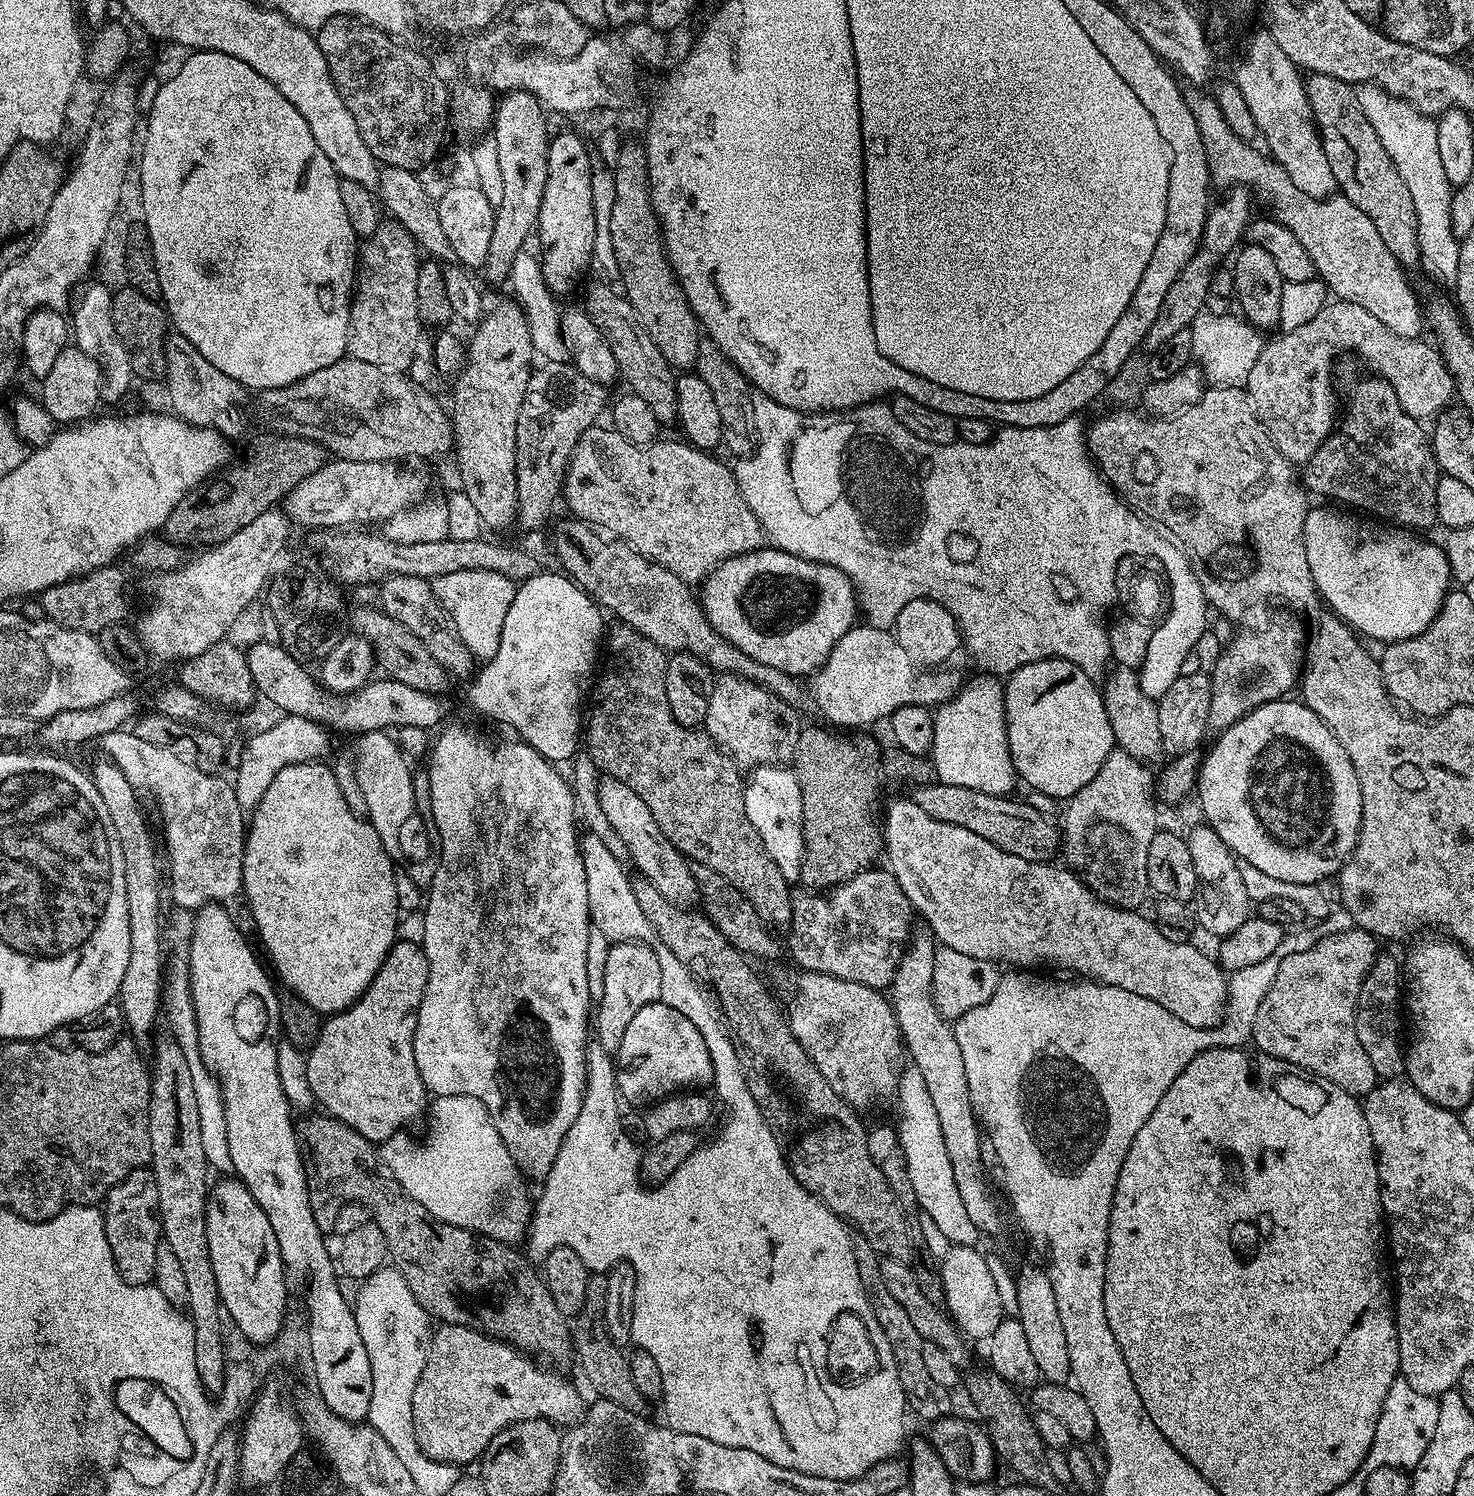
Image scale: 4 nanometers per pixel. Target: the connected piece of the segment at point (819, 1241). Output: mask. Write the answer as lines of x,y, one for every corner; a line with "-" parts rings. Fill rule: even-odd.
592,832
587,837
583,837
580,853
584,859
586,866
586,898
588,899
588,918
595,927
603,928
605,932
611,934
617,941
622,940
636,940
639,944
649,944
649,946
656,952
658,958
658,967
662,970
662,994
660,1000
666,1006
670,1006
674,1010
678,1010
678,1014
686,1014
686,1018
690,1018
690,1022
694,1022
694,1026
698,1026
698,1034
702,1034
702,1042
706,1042
706,1050
710,1050
710,1062
712,1063
712,1084
716,1088
716,1096
720,1099
720,1104
724,1108
728,1108
728,1113
724,1116
724,1125
716,1132
716,1137
713,1138
709,1144
701,1143
692,1154
690,1158
686,1158
686,1162
682,1162
682,1166
678,1166
678,1170
674,1170
674,1174
670,1174
670,1178
666,1178
660,1184
655,1186
646,1186
645,1181
640,1175
640,1158
636,1152
632,1151
631,1145
625,1136
621,1135
620,1128
617,1127
618,1123
622,1121
622,1114
620,1114
620,1104
622,1105
621,1097
616,1090
616,1065
613,1057
604,1047
598,1042
589,1043
586,1050
586,1090
582,1098
582,1110
578,1110
578,1118
574,1118
574,1126
570,1126
570,1130
566,1130
566,1138
562,1138
562,1146
558,1150
558,1154
554,1158
554,1162
550,1166
547,1176
543,1177
542,1184
544,1189
540,1192
540,1197
534,1200
534,1207
530,1217
530,1235
527,1237
526,1245
528,1244
527,1251
533,1257
543,1258
551,1248
558,1246
570,1246
570,1250
574,1250
574,1254
578,1254
578,1258
582,1258
582,1262
588,1267
589,1273
596,1274
601,1271
600,1268
600,1252
604,1255
605,1269
610,1269
618,1263
630,1264
636,1275
636,1285
634,1286
634,1310
630,1318
630,1330
632,1335
630,1337
631,1343
637,1349
646,1351
654,1358
659,1367
659,1373
662,1374
662,1386
664,1393
662,1397
662,1404
664,1404
664,1416
667,1427
674,1429
676,1432
682,1434
698,1434
698,1438
710,1438
710,1442
722,1442
722,1446
738,1446
742,1450
754,1450
754,1454
762,1454
762,1458
766,1458
770,1462
774,1462
778,1466
786,1466
790,1470
798,1470
802,1474
814,1474
822,1478
838,1478
839,1480
855,1480
869,1472
873,1466
878,1462
895,1457
896,1452
905,1443
904,1440
904,1412
906,1416
906,1405
904,1402
904,1391
902,1390
902,1382
898,1382
898,1366
894,1366
894,1353
890,1351
890,1342
886,1342
886,1334
882,1334
882,1326
878,1326
878,1318
874,1318
874,1310
870,1310
870,1302
866,1298
866,1290
862,1286
862,1278
858,1278
858,1262
854,1262
854,1250
852,1249
852,1232
849,1225
840,1217
836,1216
824,1205
821,1200
816,1196
811,1196
808,1191
796,1181
796,1176
789,1170
788,1162
784,1159
782,1145
777,1140
776,1135
772,1133
772,1127
764,1120
764,1113
760,1111
760,1107
754,1102
754,1098
750,1094
750,1090
744,1081
744,1075
740,1069
738,1062
738,1054
736,1053
736,1044
728,1037
728,1032
721,1024
719,1015
710,999
709,993
705,991
701,985
696,983
696,979
690,974
690,970
686,970
686,966
682,966
682,962
678,962
678,958
674,958
674,954
670,949
660,941
656,936
654,926
650,926
650,922
646,919
646,913
642,911
642,906
638,906
638,898
634,898
634,890
632,889
632,880
630,876
624,873
624,868
620,865
618,857
612,853
612,848
599,836
598,833

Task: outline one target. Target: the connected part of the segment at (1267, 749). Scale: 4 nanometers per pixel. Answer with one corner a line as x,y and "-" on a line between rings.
1285,698
1282,700
1275,700
1274,702
1266,702
1262,706
1258,706
1254,710
1250,710
1250,714
1246,714
1238,722
1234,722
1229,728
1223,729
1219,733
1220,736
1216,740
1216,745
1209,750
1208,753
1203,753
1200,762
1200,771
1196,778
1196,786
1194,789
1195,795
1200,795
1200,808
1204,811
1204,816
1207,823
1219,834
1226,846
1238,857
1244,864
1254,866
1256,870
1262,870
1262,874
1270,874
1272,878
1282,878
1284,882
1298,882
1299,884
1320,884
1324,882
1327,876
1335,877
1339,873
1340,869
1348,863
1352,851
1356,848
1356,839
1360,836
1360,823
1362,822
1362,790
1360,789
1360,783
1358,782
1358,774
1354,770
1354,766
1350,762
1350,758
1346,754
1346,750
1338,742
1338,738
1332,733
1332,731
1326,726
1326,722
1322,722
1322,718
1318,718
1318,714
1314,714
1314,710
1310,710
1299,699
1292,700
1293,698

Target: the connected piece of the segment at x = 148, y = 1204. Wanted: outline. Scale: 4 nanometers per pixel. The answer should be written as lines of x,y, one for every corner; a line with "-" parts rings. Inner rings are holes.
139,1168
118,1186
108,1191
108,1195
102,1201
104,1213
104,1229
106,1230
106,1242
110,1242
110,1254
114,1254
114,1266
116,1275
124,1279
125,1284
152,1284
154,1281
154,1262
158,1262
158,1246
162,1242
160,1230
160,1211
158,1210
158,1182
154,1174
148,1168

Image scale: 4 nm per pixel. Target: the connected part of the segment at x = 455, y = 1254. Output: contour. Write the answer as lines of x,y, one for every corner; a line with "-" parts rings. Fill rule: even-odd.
308,1114
303,1117
304,1121
296,1124
296,1141
300,1144
300,1157
304,1163
304,1173
308,1183
308,1197
310,1198
310,1210
314,1214
314,1222
318,1222
321,1230
332,1230
336,1226
336,1209
341,1204
360,1204
368,1212
368,1219
377,1224
382,1233
386,1236
386,1246
391,1263
406,1278
406,1286
410,1286
410,1294
414,1294
417,1302
428,1311
429,1317
440,1324
461,1324
467,1328
472,1328
475,1332
485,1332
487,1336
493,1336
495,1340
504,1340
514,1348
519,1348
525,1354
531,1354
533,1357
540,1356
564,1356
570,1352
570,1328
566,1323
566,1317
554,1306
554,1298
550,1298
550,1290
545,1286
541,1273
536,1272
528,1265
529,1257
527,1255
519,1256
515,1247
499,1244
496,1240
489,1240
479,1234
473,1234
467,1228
459,1228
453,1224
447,1224
441,1220
432,1219
430,1210
426,1210
424,1204
416,1201
415,1195
406,1193
400,1189
401,1181
393,1178
391,1175
383,1176
380,1172
367,1172
362,1165
356,1164
356,1160
368,1160
372,1156
373,1141
368,1140
358,1130
354,1130
348,1124
343,1124
335,1116
327,1114

